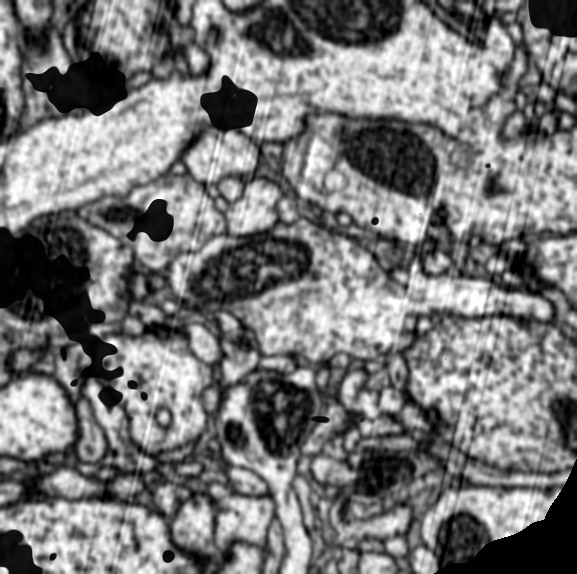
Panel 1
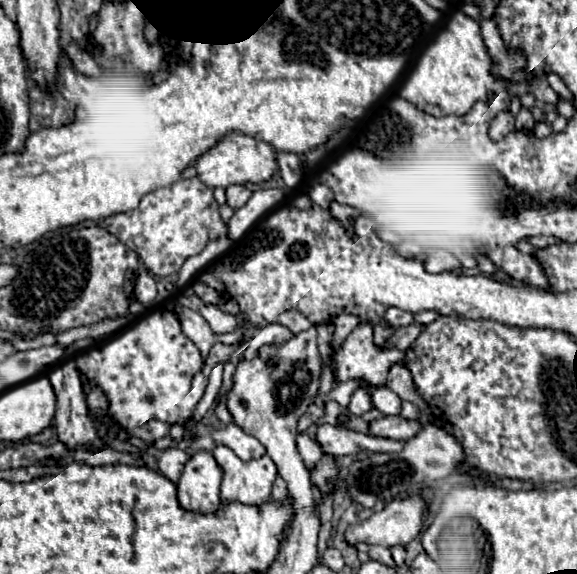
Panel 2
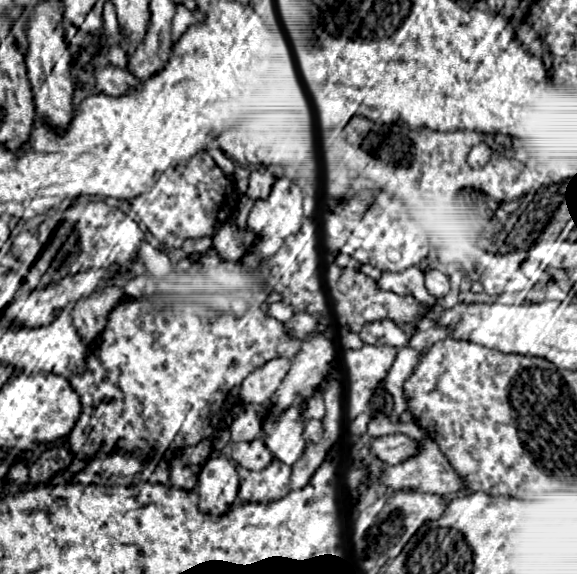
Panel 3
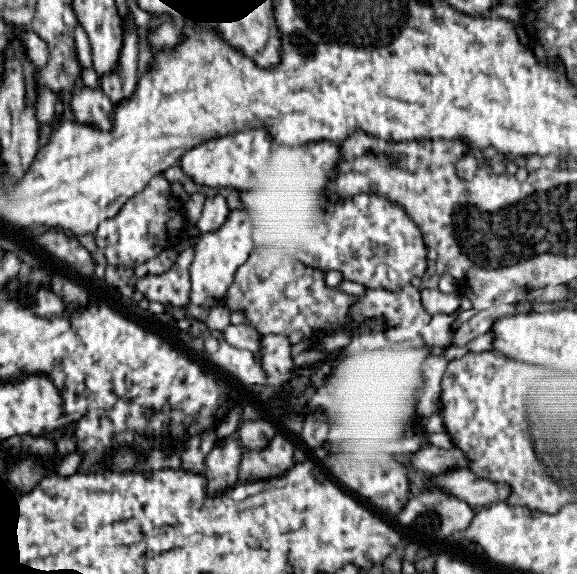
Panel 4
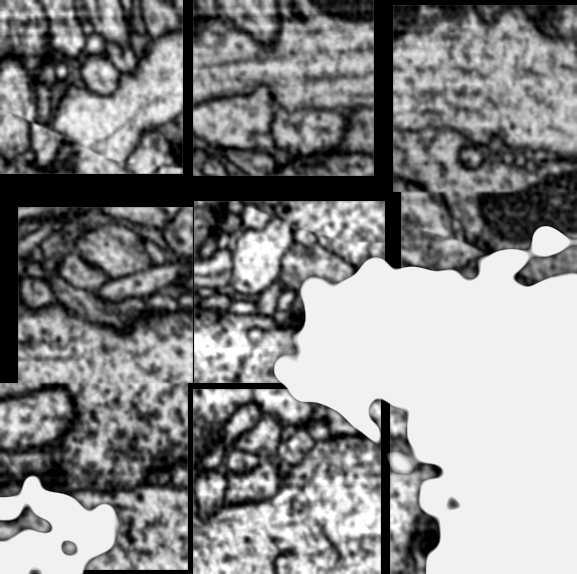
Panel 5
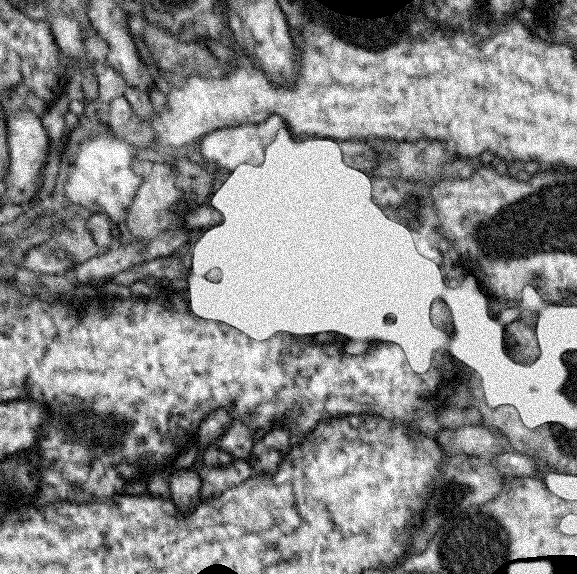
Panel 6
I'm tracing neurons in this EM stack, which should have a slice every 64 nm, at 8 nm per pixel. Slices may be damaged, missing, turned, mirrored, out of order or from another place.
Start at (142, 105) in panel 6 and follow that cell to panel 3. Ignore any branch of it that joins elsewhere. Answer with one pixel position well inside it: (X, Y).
(150, 58)

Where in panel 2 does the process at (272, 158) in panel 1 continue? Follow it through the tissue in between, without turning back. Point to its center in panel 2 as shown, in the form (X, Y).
(291, 166)

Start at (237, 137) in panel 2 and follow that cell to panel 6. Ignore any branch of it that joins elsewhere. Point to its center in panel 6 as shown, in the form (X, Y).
(250, 151)

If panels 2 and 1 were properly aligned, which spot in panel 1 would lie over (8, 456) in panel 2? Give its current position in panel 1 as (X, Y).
(25, 479)

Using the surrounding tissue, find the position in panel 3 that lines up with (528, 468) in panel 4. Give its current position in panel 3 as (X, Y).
(513, 455)

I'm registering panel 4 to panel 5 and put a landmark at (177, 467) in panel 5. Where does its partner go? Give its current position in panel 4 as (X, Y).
(190, 448)

